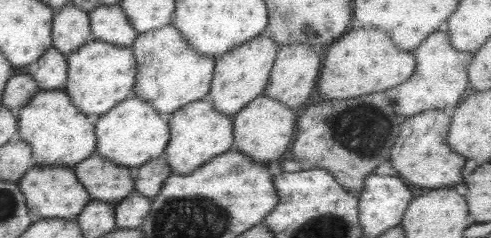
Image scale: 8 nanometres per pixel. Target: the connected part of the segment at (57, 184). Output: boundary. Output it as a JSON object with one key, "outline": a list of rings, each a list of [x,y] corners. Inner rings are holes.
{"outline":[[[60,166],[41,167],[29,169],[21,180],[17,182],[21,192],[25,195],[27,208],[35,220],[59,219],[71,220],[80,214],[92,198],[86,188],[79,182],[73,168]]]}

